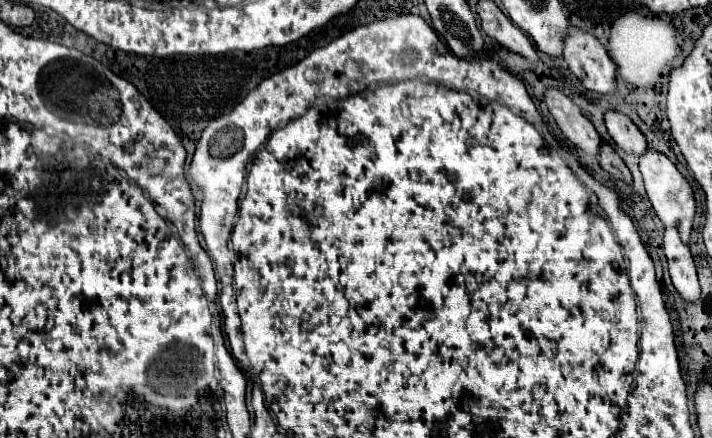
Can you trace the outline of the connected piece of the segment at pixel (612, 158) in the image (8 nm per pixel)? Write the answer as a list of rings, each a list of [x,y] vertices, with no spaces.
[[[606,141],[600,143],[598,161],[600,161],[600,167],[602,167],[604,171],[608,171],[612,177],[616,177],[616,179],[626,179],[626,181],[632,179],[632,175],[630,175],[626,163],[622,161],[622,157],[620,157]]]

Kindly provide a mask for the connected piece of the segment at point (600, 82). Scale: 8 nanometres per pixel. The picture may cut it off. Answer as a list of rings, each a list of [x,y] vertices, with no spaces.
[[[570,27],[564,35],[564,61],[588,91],[608,95],[616,87],[616,65],[588,31]]]

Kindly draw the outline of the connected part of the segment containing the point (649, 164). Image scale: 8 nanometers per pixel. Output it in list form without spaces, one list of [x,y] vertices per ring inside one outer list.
[[[646,149],[644,155],[640,155],[640,171],[644,177],[644,187],[648,193],[648,199],[658,215],[658,219],[664,225],[672,225],[680,231],[680,237],[684,243],[688,243],[690,231],[692,231],[692,221],[694,221],[694,213],[696,213],[696,203],[694,203],[694,193],[690,183],[684,179],[684,175],[676,169],[674,161],[670,157],[666,157],[660,151],[654,149]]]

